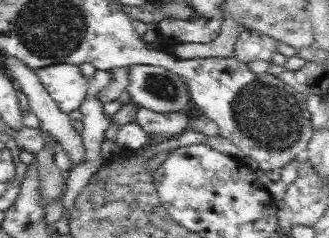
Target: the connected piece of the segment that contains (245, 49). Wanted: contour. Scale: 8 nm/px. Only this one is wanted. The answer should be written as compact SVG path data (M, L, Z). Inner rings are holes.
M246 33L240 35L234 44L234 57L248 64L256 60L270 61L277 52L278 41L271 36Z

